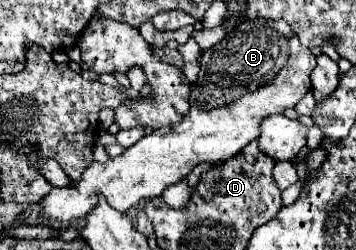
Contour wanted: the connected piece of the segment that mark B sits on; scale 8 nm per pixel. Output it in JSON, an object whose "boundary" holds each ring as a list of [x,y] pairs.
{"boundary":[[[257,18],[257,20],[247,20],[247,22],[243,22],[241,26],[237,26],[237,30],[229,32],[219,44],[215,44],[215,46],[211,46],[209,50],[203,52],[201,70],[199,70],[199,78],[197,78],[197,88],[195,88],[193,94],[191,94],[191,112],[181,120],[181,124],[157,128],[157,130],[153,130],[151,134],[143,136],[137,144],[133,144],[133,148],[127,148],[121,156],[109,158],[105,164],[93,162],[89,168],[85,168],[81,180],[79,180],[79,182],[73,182],[69,188],[53,188],[53,190],[51,190],[45,198],[41,198],[41,202],[39,202],[41,216],[45,216],[47,220],[53,220],[53,222],[55,222],[55,220],[57,220],[57,222],[65,222],[65,224],[69,226],[69,230],[81,232],[81,224],[85,224],[85,216],[95,208],[95,204],[97,204],[97,200],[99,200],[99,194],[105,196],[105,200],[109,200],[109,206],[111,206],[111,208],[117,208],[117,212],[125,212],[125,214],[127,214],[127,210],[131,210],[133,206],[137,206],[141,200],[151,200],[151,198],[155,198],[155,196],[161,196],[167,186],[173,186],[173,184],[179,184],[181,180],[185,180],[185,178],[189,176],[189,172],[191,172],[197,164],[201,164],[201,162],[219,164],[219,162],[225,162],[225,160],[237,156],[237,152],[241,152],[251,140],[259,138],[259,122],[261,122],[263,118],[267,118],[267,116],[271,116],[271,114],[283,114],[285,108],[295,108],[295,104],[305,96],[305,92],[307,92],[309,86],[311,86],[309,74],[311,74],[313,68],[315,68],[315,56],[309,52],[309,48],[305,48],[305,46],[297,40],[297,34],[289,28],[289,24],[285,24],[285,20],[261,20],[261,18]]]}

